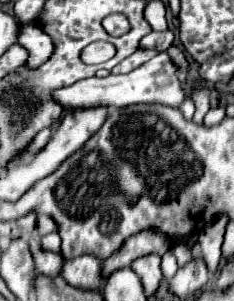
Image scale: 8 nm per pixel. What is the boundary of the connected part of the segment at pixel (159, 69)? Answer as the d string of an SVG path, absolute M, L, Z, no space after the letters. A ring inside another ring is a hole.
M160 52L152 60L148 60L146 64L142 64L140 68L128 74L120 74L120 76L110 74L108 78L96 78L96 76L86 78L86 80L72 84L70 88L56 90L54 98L64 108L88 108L88 106L98 106L98 104L116 106L116 108L132 106L132 104L162 104L162 106L178 107L187 95L176 78L176 72L178 72L178 66L172 62L168 52Z

